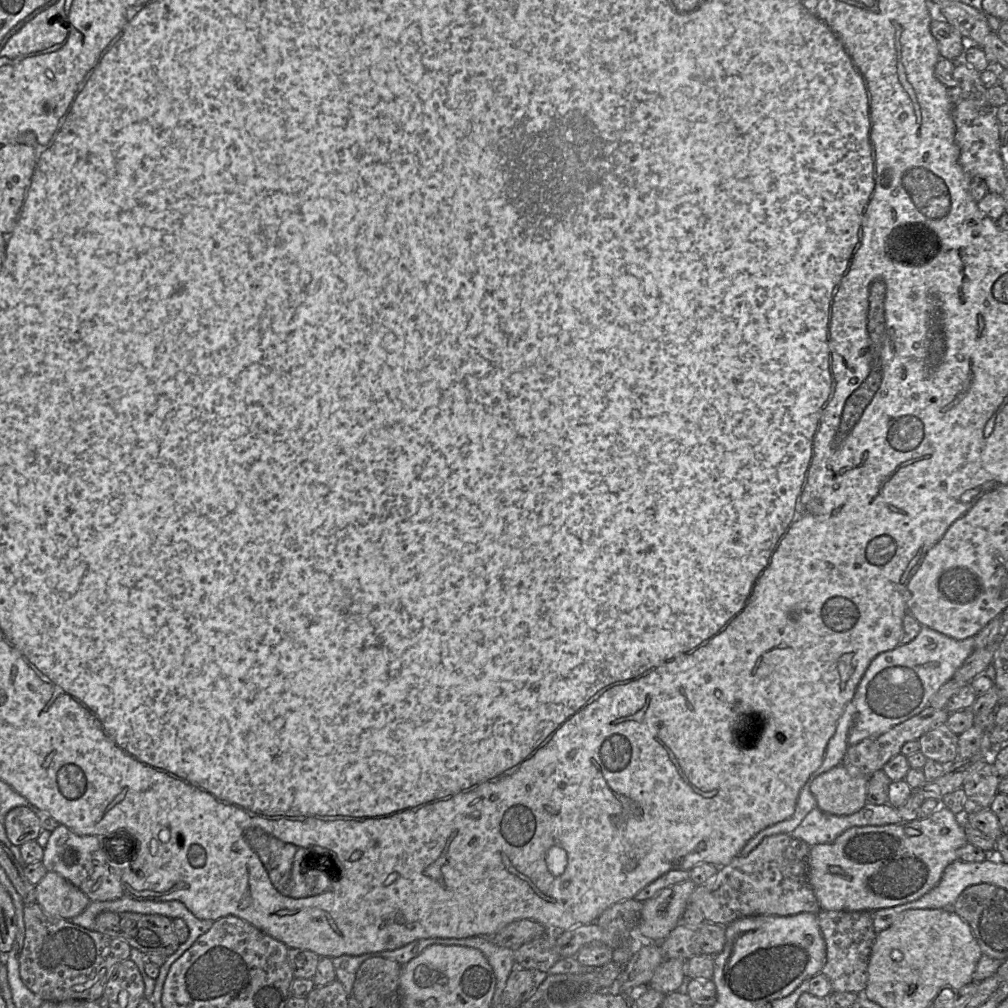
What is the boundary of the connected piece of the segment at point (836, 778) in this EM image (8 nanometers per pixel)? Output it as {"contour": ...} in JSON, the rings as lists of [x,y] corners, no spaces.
{"contour":[[[842,764],[820,774],[810,787],[817,808],[838,816],[858,812],[867,803],[869,778],[858,768]]]}

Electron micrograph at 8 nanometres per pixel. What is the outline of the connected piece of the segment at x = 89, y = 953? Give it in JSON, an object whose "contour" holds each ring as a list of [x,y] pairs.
{"contour":[[[37,903],[24,906],[25,939],[18,957],[19,974],[26,987],[43,1001],[101,1001],[113,967],[130,957],[132,948],[122,939],[85,929],[69,920],[47,915]]]}

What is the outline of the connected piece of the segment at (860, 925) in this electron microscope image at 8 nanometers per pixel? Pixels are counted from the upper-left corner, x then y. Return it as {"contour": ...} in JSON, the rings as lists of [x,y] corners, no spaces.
{"contour":[[[821,910],[817,916],[826,943],[826,962],[821,973],[828,977],[835,992],[864,992],[868,981],[872,947],[877,936],[874,912]]]}

